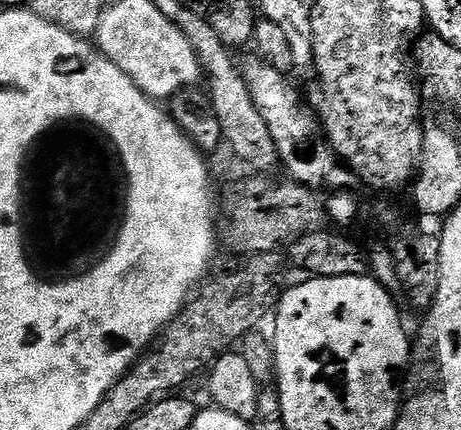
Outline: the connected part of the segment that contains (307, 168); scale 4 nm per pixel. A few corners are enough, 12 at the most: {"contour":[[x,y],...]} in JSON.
{"contour":[[244,64],[290,178],[316,191],[357,179],[303,111],[286,72]]}

